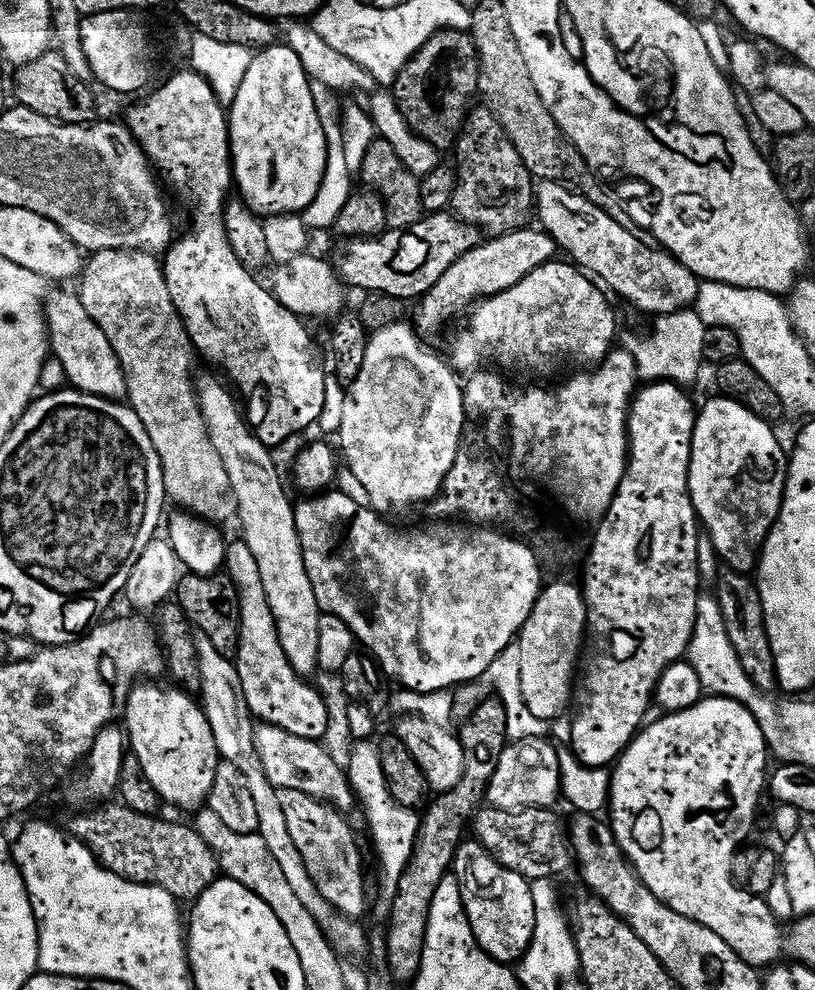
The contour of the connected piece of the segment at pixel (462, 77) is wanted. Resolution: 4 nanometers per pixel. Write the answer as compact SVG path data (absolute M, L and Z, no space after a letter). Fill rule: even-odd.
M445 28L434 33L404 63L390 92L416 136L439 150L446 150L455 146L456 139L461 139L465 115L474 111L472 103L480 88L482 92L480 52L471 31Z

